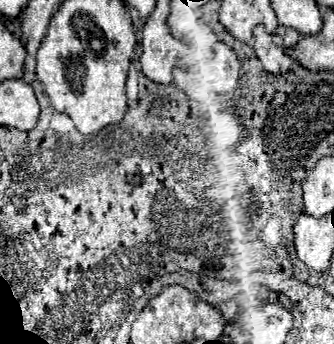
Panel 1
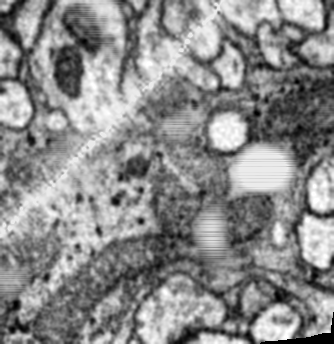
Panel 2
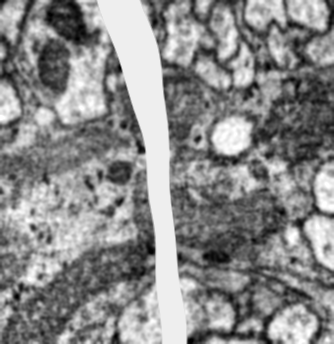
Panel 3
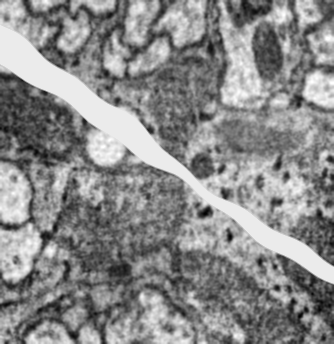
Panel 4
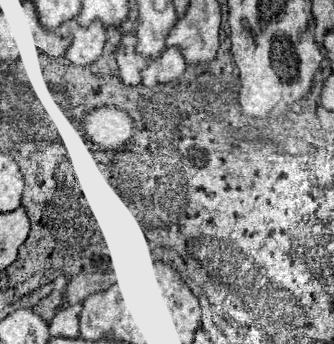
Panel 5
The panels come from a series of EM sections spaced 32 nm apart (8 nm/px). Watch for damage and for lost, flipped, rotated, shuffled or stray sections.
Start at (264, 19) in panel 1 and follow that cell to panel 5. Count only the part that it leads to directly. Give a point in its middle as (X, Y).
(106, 1)

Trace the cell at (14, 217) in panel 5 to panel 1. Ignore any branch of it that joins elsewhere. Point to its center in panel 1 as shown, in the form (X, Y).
(317, 238)

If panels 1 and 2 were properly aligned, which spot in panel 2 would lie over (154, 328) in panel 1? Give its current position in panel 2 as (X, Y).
(158, 317)

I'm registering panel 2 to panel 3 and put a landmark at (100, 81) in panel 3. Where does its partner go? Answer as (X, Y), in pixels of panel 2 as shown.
(114, 86)

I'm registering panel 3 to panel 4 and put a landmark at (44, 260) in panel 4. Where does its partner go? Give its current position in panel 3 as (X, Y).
(299, 246)

